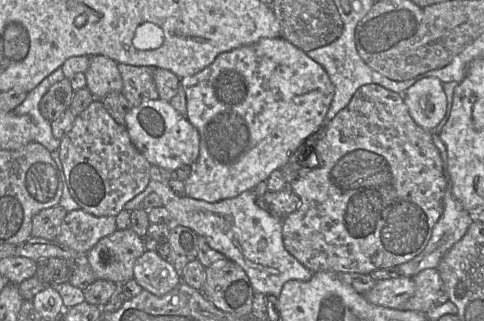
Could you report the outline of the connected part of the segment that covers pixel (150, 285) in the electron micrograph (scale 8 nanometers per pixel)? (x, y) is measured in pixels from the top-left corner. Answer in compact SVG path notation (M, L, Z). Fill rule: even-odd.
M145 251L137 259L133 278L142 289L156 296L169 293L181 282L173 265L162 259L156 251Z

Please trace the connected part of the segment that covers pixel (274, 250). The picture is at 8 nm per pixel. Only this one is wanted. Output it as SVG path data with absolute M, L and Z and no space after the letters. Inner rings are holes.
M150 180L147 187L124 206L125 210L143 209L144 198L150 193L160 196L163 206L171 214L174 224L188 227L206 238L209 246L236 262L247 274L254 293L279 297L283 285L289 280L308 281L314 274L296 260L284 247L282 221L256 205L256 197L251 191L245 191L234 198L219 202L206 202L186 195L179 196L169 187ZM265 239L266 247L259 249L259 242Z

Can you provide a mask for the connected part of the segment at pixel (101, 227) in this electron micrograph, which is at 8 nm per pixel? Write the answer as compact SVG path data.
M78 209L67 212L55 239L78 254L87 254L100 239L116 230L114 216L96 217Z

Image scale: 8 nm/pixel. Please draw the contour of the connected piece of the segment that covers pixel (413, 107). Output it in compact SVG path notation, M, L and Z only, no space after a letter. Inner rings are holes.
M436 77L416 81L401 95L413 121L427 131L432 131L446 113L443 83Z

